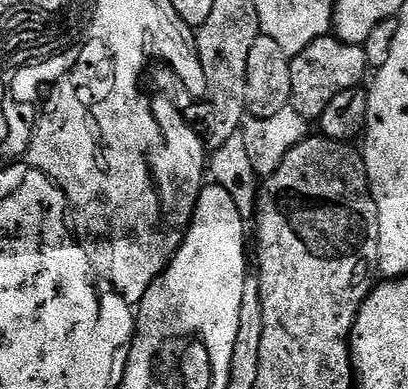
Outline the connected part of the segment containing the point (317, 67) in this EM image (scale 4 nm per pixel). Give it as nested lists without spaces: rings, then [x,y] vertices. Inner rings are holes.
[[[326,36],[312,42],[303,53],[298,54],[287,66],[289,80],[288,109],[298,119],[316,123],[327,104],[340,93],[354,89],[357,81],[367,71],[365,51],[360,46],[347,46],[338,42],[336,37]]]

